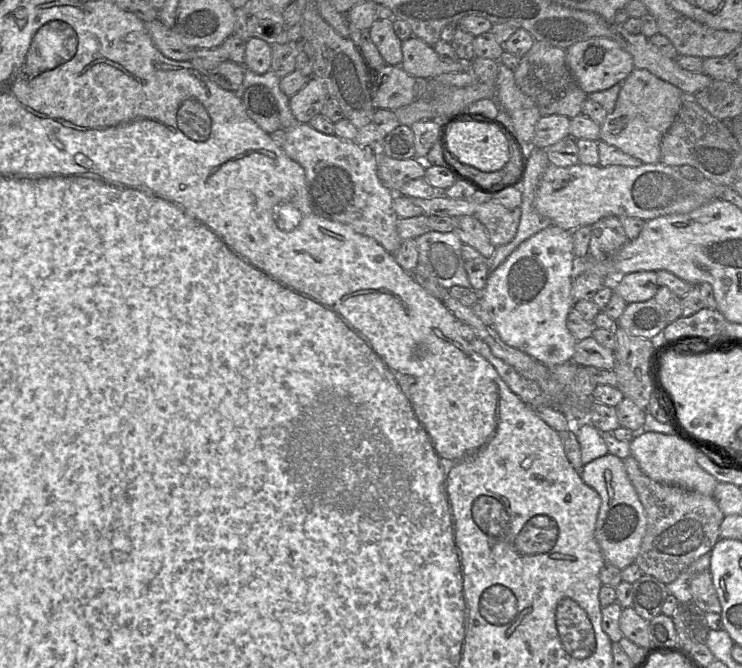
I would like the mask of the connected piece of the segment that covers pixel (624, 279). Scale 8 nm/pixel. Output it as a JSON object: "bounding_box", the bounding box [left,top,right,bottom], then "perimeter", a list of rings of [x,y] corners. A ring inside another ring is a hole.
{"bounding_box":[612,271,659,304],"perimeter":[[[655,271],[633,272],[612,280],[613,293],[621,296],[628,304],[634,302],[645,302],[653,298],[659,287]]]}

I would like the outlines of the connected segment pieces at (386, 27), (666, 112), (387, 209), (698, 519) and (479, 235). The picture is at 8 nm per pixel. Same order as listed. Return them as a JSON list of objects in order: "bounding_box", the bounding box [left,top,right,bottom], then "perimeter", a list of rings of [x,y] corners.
[{"bounding_box":[369,20,402,66],"perimeter":[[[376,20],[369,29],[372,42],[377,47],[385,63],[390,66],[400,66],[402,41],[394,32],[391,20]]]},{"bounding_box":[600,68,682,164],"perimeter":[[[634,68],[622,82],[615,108],[601,124],[600,140],[645,164],[658,163],[662,139],[679,112],[682,93],[678,87],[647,69]]]},{"bounding_box":[283,123,402,254],"perimeter":[[[308,123],[286,129],[283,150],[304,169],[309,201],[316,214],[347,224],[356,232],[374,238],[387,252],[396,254],[402,243],[393,203],[397,194],[381,183],[377,156],[355,141],[326,135]]]},{"bounding_box":[622,456,725,584],"perimeter":[[[633,456],[622,460],[646,514],[646,531],[635,563],[643,574],[653,576],[664,584],[669,584],[676,580],[698,558],[711,552],[720,539],[720,525],[725,515],[712,496],[706,496],[678,486],[658,483],[642,472]]]},{"bounding_box":[453,216,496,259],"perimeter":[[[474,216],[453,217],[453,225],[453,232],[463,244],[472,246],[486,259],[494,255],[496,247],[491,244],[485,227],[477,218]]]}]

